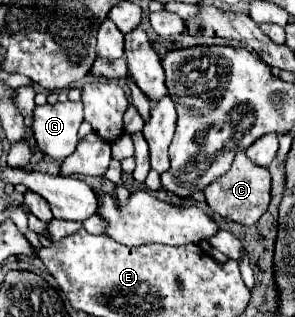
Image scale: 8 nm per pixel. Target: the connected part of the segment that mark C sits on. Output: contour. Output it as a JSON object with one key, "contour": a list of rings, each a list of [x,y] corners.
{"contour":[[[238,152],[232,162],[232,168],[222,178],[206,186],[204,194],[206,194],[206,204],[224,220],[252,226],[258,222],[258,218],[266,212],[270,204],[270,172],[268,168],[250,162],[250,158],[246,158],[244,152]]]}

